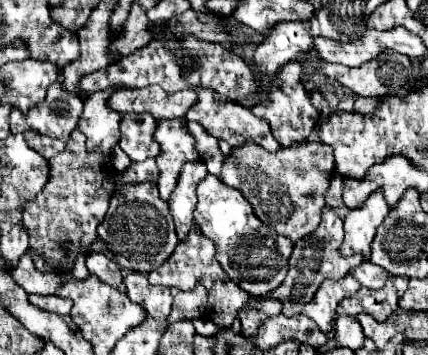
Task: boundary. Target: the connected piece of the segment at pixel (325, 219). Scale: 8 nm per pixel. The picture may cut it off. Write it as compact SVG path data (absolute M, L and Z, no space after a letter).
M323 208L323 216L321 216L321 224L317 226L317 230L301 240L295 242L295 248L293 248L293 254L289 258L289 272L287 272L287 278L283 280L283 284L271 292L273 298L281 300L283 302L283 314L285 316L295 316L301 312L301 306L305 306L317 292L317 288L321 286L321 282L325 278L333 278L333 280L339 280L343 278L351 268L359 266L365 258L363 256L351 256L351 258L345 258L341 256L339 252L339 244L343 240L343 220L331 210L331 208Z

